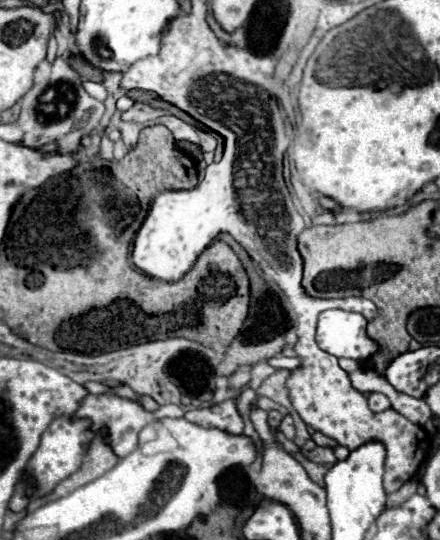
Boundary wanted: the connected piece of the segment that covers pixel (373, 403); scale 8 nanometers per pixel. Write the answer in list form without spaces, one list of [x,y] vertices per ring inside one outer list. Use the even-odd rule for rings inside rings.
[[[370,393],[368,395],[368,405],[372,411],[384,411],[384,409],[390,409],[390,403],[388,403],[388,397],[384,393]]]

